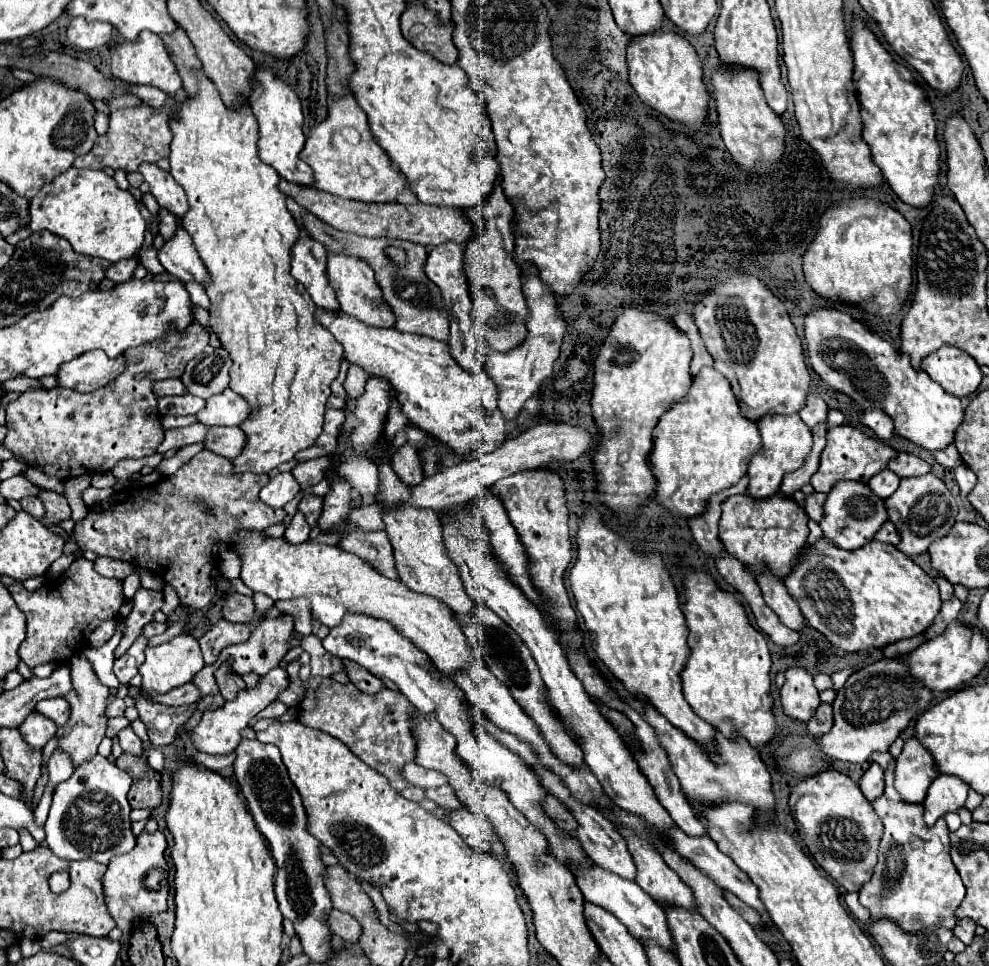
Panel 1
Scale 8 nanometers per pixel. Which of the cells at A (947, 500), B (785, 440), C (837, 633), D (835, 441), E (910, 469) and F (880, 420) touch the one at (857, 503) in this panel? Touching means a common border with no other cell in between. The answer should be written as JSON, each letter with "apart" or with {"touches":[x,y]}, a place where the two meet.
{"A":{"touches":[886,510]},"B":"apart","C":{"touches":[842,547]},"D":{"touches":[846,480]},"E":"apart","F":"apart"}

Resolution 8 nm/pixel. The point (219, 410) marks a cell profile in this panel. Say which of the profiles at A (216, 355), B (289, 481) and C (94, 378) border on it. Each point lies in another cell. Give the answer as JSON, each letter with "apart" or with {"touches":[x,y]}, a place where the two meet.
{"A":{"touches":[217,393]},"B":"apart","C":"apart"}

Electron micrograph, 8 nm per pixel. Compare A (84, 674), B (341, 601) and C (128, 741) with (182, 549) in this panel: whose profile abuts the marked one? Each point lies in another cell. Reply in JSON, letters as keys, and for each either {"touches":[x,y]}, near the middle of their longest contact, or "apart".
{"A":"apart","B":{"touches":[244,530]},"C":"apart"}

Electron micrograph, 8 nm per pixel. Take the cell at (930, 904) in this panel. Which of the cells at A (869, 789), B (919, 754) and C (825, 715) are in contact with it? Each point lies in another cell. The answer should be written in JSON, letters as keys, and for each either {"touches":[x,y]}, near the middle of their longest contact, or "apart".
{"A":{"touches":[884,788]},"B":{"touches":[897,790]},"C":"apart"}

